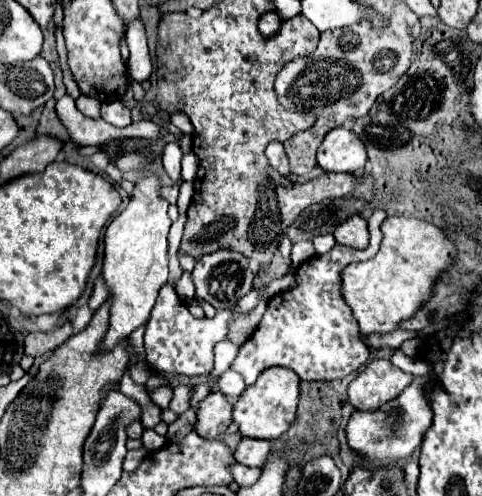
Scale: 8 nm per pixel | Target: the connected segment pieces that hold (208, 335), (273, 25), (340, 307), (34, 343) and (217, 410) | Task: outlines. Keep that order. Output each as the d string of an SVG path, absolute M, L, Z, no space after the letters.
M165 284L159 290L157 304L151 312L151 320L145 326L145 352L147 352L147 366L157 372L171 372L185 376L213 376L213 348L217 342L225 340L227 336L227 322L237 312L249 312L257 306L261 294L251 290L243 300L239 300L237 308L219 310L213 320L201 318L197 320L185 306L185 302L175 294L171 284Z
M267 12L267 14L261 16L261 20L259 20L259 32L261 32L261 36L269 38L269 36L277 34L279 28L281 28L281 18L279 18L277 12Z
M375 210L368 222L369 245L365 250L355 250L343 244L335 244L333 250L321 256L313 256L295 268L295 288L275 294L257 332L239 348L231 370L245 378L245 384L255 384L257 376L273 366L285 366L299 374L301 380L337 380L355 372L369 358L369 348L361 342L357 320L341 294L341 272L353 264L369 260L377 254L383 232L381 224L387 218L383 210Z
M65 324L51 332L31 332L25 336L25 354L33 358L47 354L57 346L61 346L69 336L71 336L71 324Z
M221 390L209 392L209 396L199 404L197 410L195 430L199 430L199 436L207 440L215 440L219 434L223 434L233 420L231 410L233 406L227 402Z

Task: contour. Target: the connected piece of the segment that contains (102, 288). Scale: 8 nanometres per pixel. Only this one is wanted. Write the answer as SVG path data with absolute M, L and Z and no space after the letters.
M99 276L97 280L95 280L95 288L93 288L93 294L91 294L91 298L89 298L89 308L95 312L103 302L107 300L107 286L105 286L105 282L103 282L103 278Z

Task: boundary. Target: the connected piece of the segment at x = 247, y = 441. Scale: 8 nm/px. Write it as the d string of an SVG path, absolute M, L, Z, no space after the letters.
M243 438L235 450L235 458L243 466L263 466L271 450L271 442L257 438Z

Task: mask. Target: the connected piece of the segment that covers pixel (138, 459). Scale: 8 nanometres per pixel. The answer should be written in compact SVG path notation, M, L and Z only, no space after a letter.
M141 447L137 450L129 450L124 458L123 470L133 472L148 454L149 451L145 447Z

